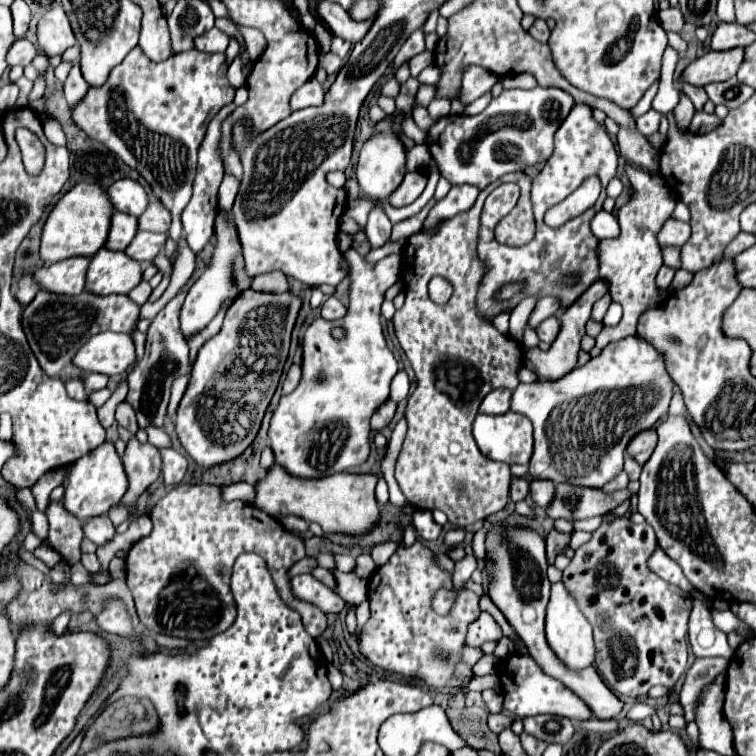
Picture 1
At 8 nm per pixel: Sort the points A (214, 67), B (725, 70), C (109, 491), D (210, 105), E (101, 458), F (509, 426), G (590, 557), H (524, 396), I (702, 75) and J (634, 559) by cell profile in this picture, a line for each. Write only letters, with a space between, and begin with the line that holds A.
A D
B I
C E
F
G J
H

